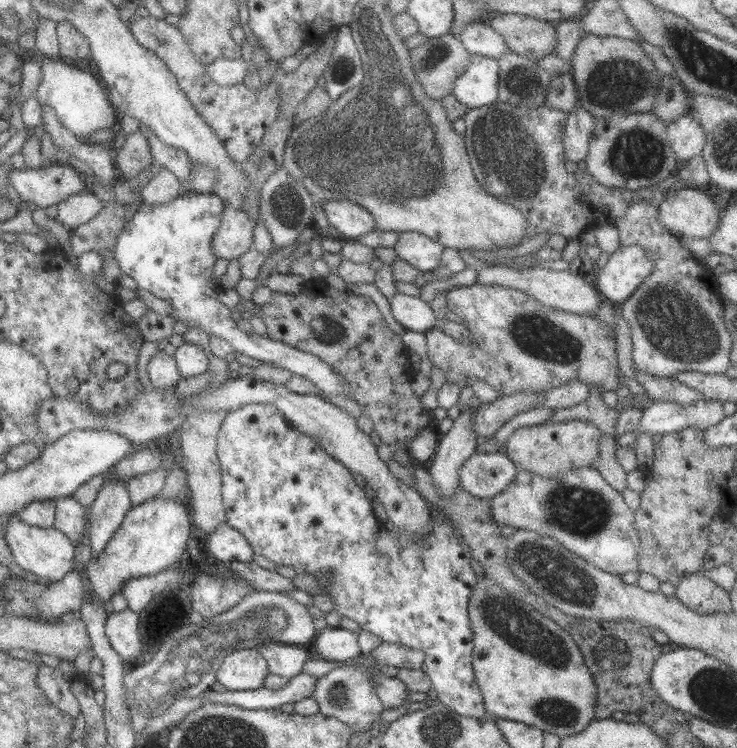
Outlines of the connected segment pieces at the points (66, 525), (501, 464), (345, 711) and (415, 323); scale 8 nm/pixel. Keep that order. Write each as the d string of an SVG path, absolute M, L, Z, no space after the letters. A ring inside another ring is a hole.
M57 497L54 499L54 519L52 528L57 530L69 541L73 547L83 540L85 508L72 497Z
M475 451L459 468L459 484L473 496L491 499L507 488L517 472L505 454Z
M368 654L362 655L363 665L342 665L331 668L327 674L317 678L312 692L319 714L344 722L354 732L369 730L372 722L380 720L382 710L385 708L374 691L373 676L380 673L380 666ZM369 663L375 668L370 668Z
M398 293L387 298L390 313L399 322L404 329L413 332L426 333L427 330L434 328L436 319L432 308L425 301L421 301L419 297Z

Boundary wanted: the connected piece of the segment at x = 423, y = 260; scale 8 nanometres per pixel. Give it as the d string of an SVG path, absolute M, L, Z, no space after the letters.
M417 232L399 233L393 246L396 256L420 270L421 274L429 274L440 265L443 249L443 245Z

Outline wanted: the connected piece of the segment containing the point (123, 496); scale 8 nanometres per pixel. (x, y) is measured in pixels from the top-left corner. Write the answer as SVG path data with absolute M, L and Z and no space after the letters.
M105 480L90 506L89 552L92 558L103 553L111 536L119 529L125 513L132 507L126 482Z

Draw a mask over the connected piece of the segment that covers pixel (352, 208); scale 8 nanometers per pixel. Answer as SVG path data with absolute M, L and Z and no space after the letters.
M346 199L327 200L320 207L341 239L356 239L376 229L376 222L367 210Z

